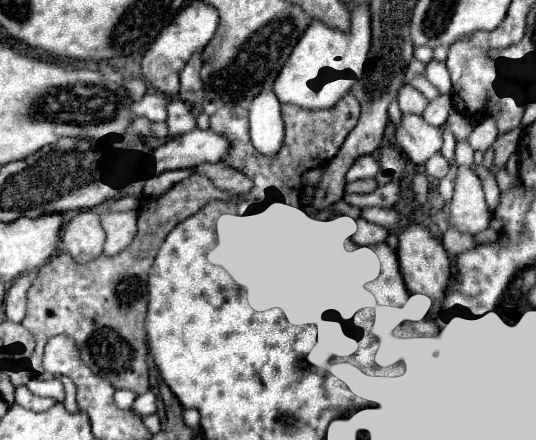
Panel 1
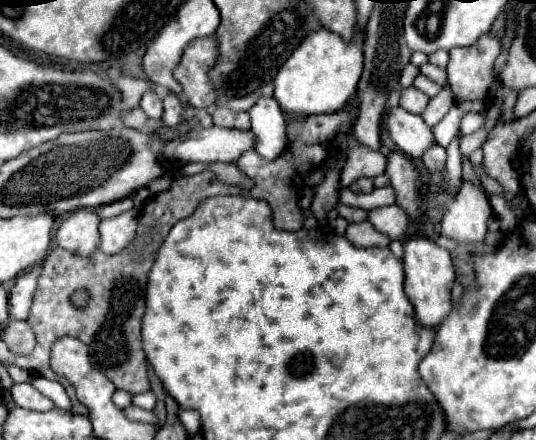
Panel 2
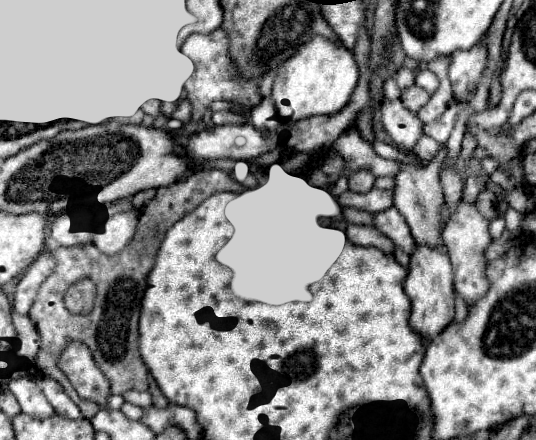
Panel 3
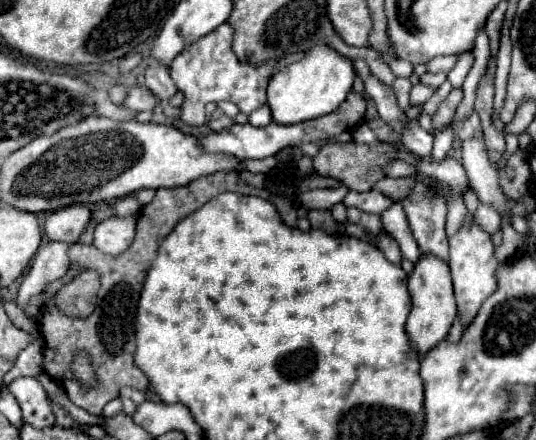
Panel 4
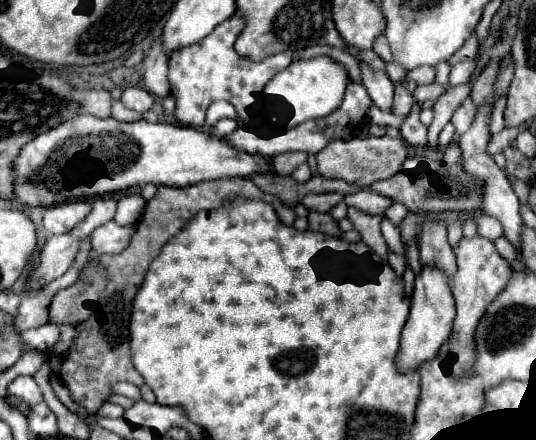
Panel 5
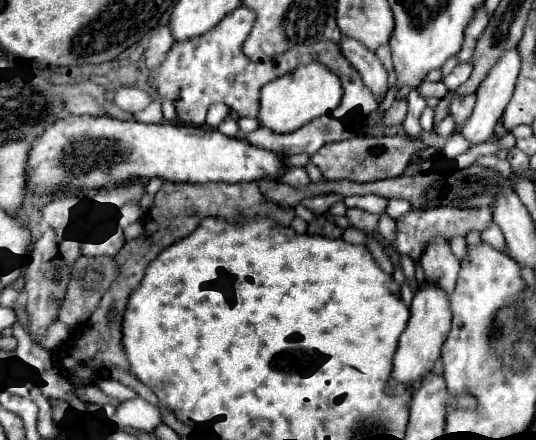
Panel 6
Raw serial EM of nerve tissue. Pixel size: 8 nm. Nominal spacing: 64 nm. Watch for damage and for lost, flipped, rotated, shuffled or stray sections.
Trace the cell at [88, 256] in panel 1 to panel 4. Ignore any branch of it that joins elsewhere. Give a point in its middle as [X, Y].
[68, 225]

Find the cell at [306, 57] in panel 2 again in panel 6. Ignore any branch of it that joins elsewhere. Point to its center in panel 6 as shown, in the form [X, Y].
[312, 91]

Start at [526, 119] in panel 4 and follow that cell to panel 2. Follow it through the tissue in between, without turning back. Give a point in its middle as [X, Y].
[530, 98]

